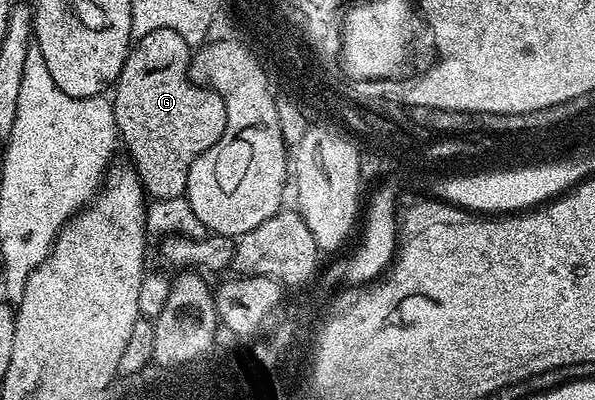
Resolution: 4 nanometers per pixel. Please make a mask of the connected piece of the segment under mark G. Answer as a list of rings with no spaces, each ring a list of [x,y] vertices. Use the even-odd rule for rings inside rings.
[[[173,29],[151,31],[149,35],[137,39],[130,48],[129,58],[123,63],[115,82],[117,90],[111,93],[117,132],[134,157],[132,160],[142,184],[154,198],[182,196],[191,163],[195,163],[203,151],[215,147],[227,127],[224,97],[212,87],[206,93],[193,91],[195,87],[191,87],[191,82],[194,78],[191,73],[183,73],[183,67],[191,67],[191,46],[187,39]]]

